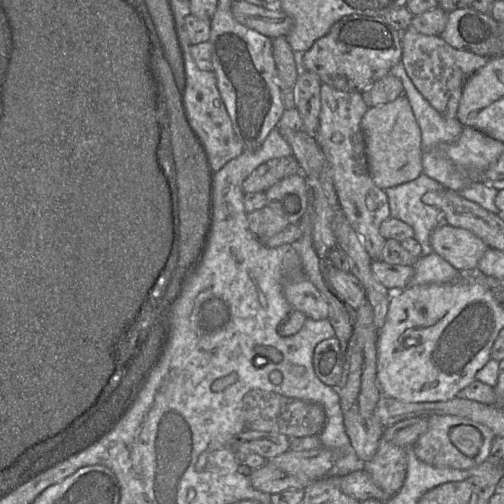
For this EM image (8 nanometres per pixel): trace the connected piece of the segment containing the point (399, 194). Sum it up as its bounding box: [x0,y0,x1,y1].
[384,173,447,257]

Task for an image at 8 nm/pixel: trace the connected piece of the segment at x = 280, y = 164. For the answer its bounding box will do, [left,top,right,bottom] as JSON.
[242,155,300,194]

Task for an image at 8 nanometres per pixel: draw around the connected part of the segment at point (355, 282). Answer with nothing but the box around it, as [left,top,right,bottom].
[327,263,366,312]

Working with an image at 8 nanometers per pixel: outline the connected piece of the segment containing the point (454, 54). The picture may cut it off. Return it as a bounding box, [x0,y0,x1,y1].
[401,27,490,118]

